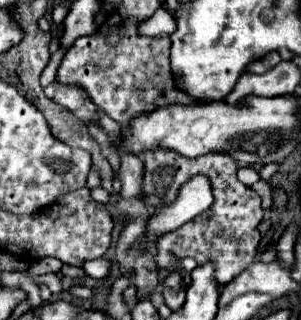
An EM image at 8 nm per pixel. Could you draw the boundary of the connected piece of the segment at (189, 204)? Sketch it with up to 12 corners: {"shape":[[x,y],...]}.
{"shape":[[187,180],[147,222],[145,242],[173,232],[213,204],[211,180]]}

